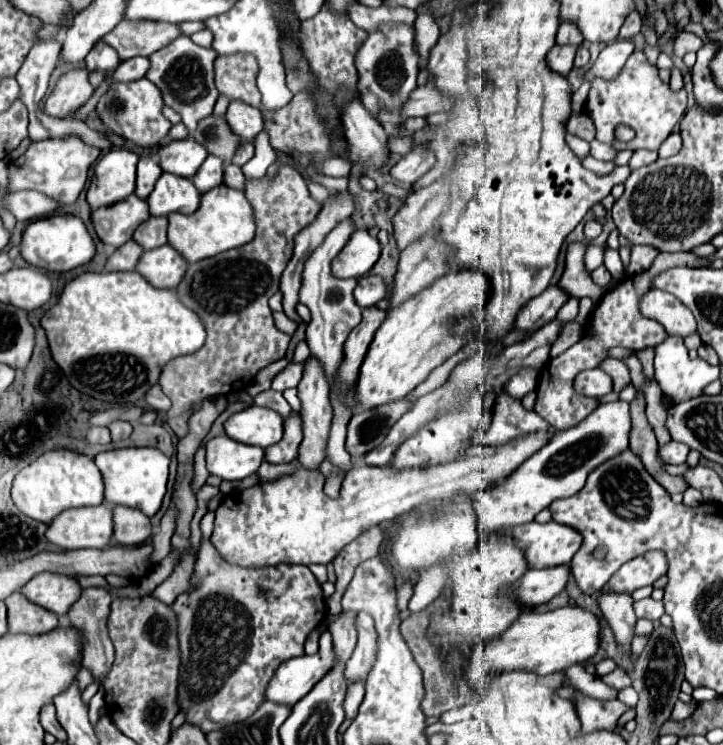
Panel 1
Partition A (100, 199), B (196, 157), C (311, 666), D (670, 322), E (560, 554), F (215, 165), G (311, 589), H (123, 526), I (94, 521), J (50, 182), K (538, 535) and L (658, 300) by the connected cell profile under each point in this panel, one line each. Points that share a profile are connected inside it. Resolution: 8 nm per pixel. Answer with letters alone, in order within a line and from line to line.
A
B
C
D L
E K
F
G
H
I
J

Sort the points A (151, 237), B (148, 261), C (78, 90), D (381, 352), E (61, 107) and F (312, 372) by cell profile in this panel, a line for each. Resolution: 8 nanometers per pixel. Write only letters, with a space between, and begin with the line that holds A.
A
B
C E
D
F

